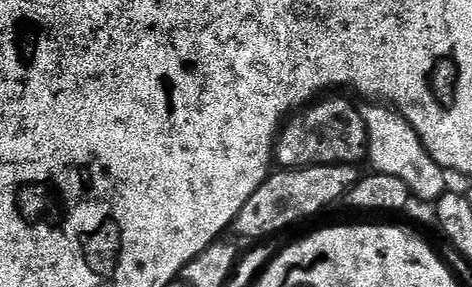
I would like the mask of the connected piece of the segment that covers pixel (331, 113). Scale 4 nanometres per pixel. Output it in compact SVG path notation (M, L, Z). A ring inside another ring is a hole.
M326 96L299 108L282 123L274 144L274 162L287 170L308 169L314 165L357 167L368 158L368 128L361 109L346 98Z

